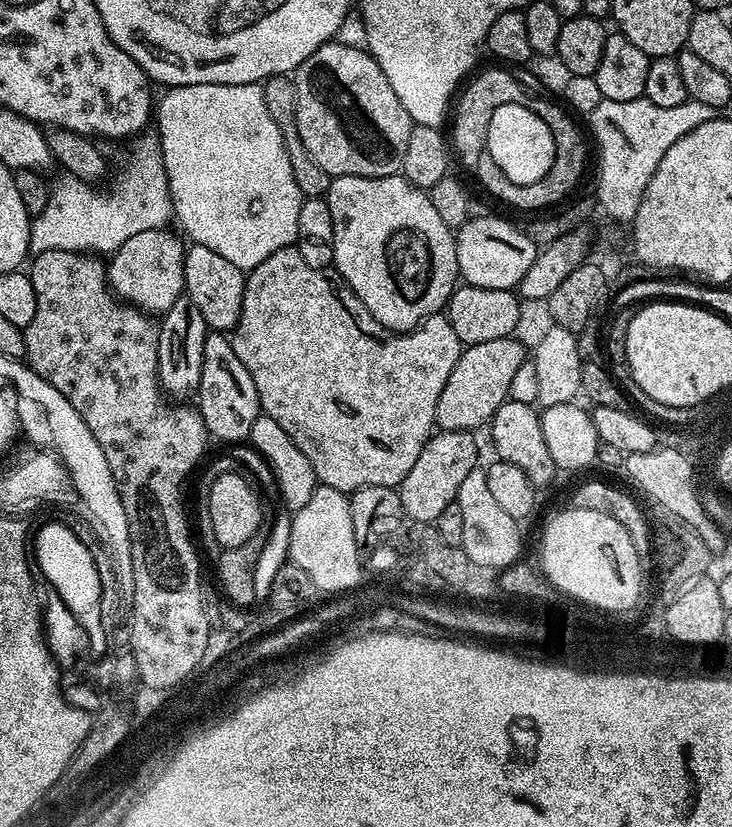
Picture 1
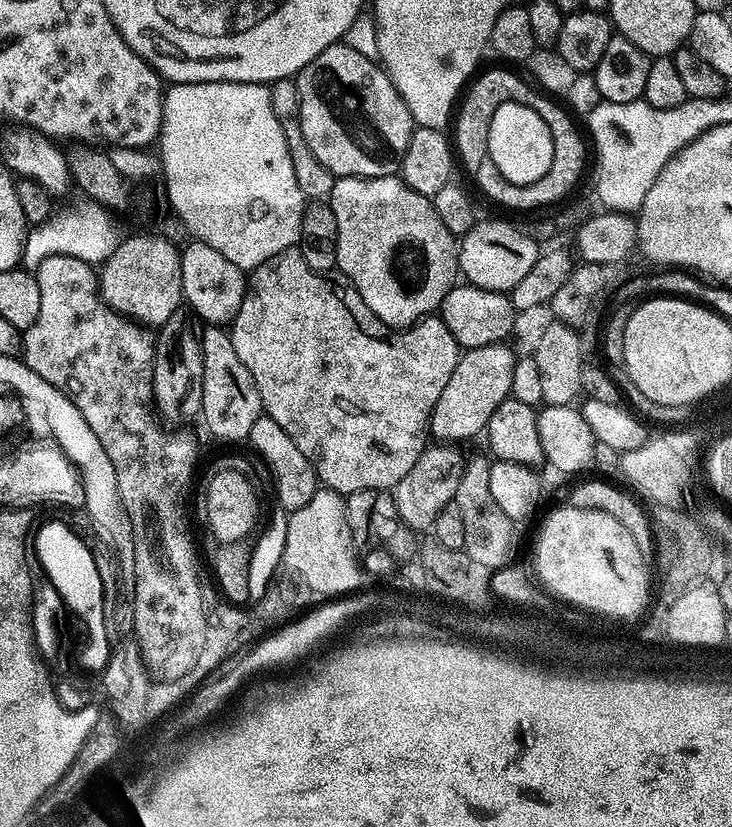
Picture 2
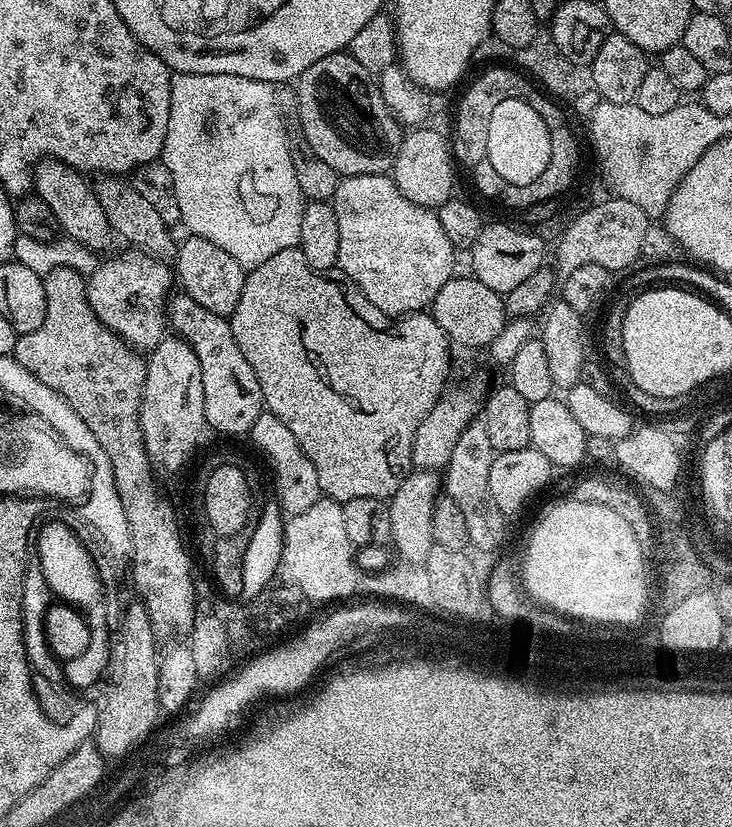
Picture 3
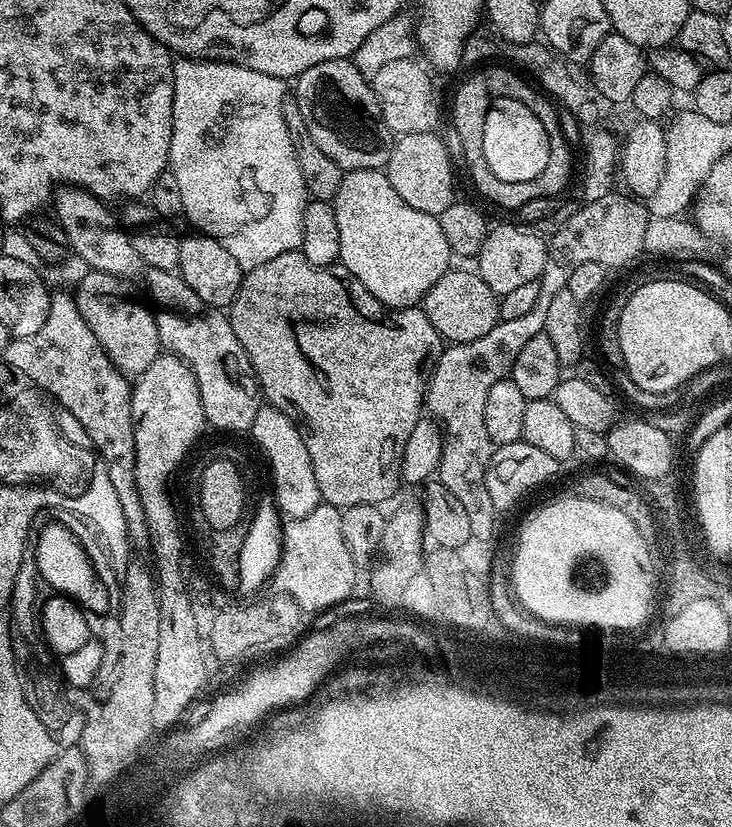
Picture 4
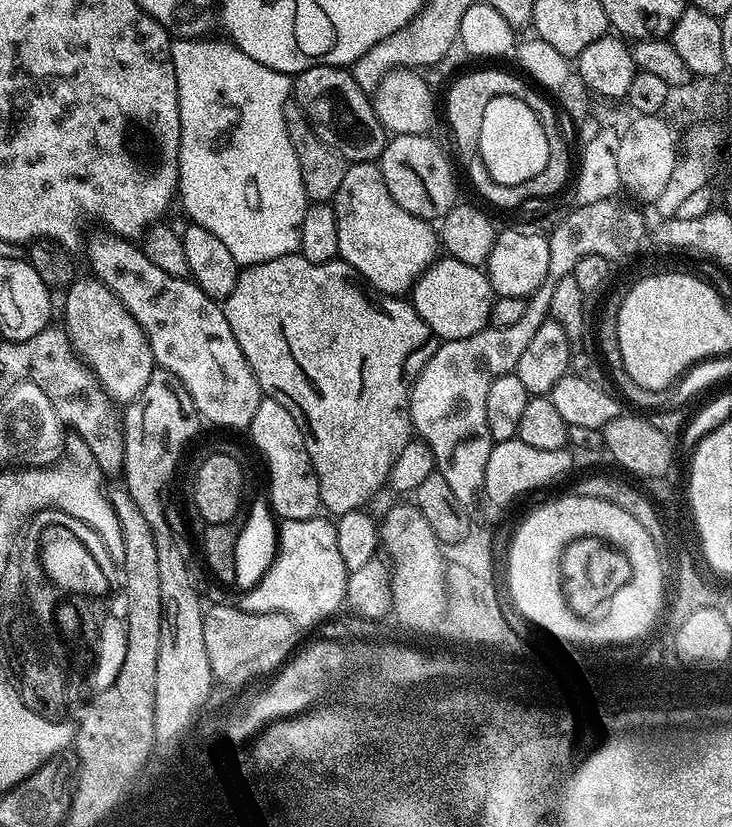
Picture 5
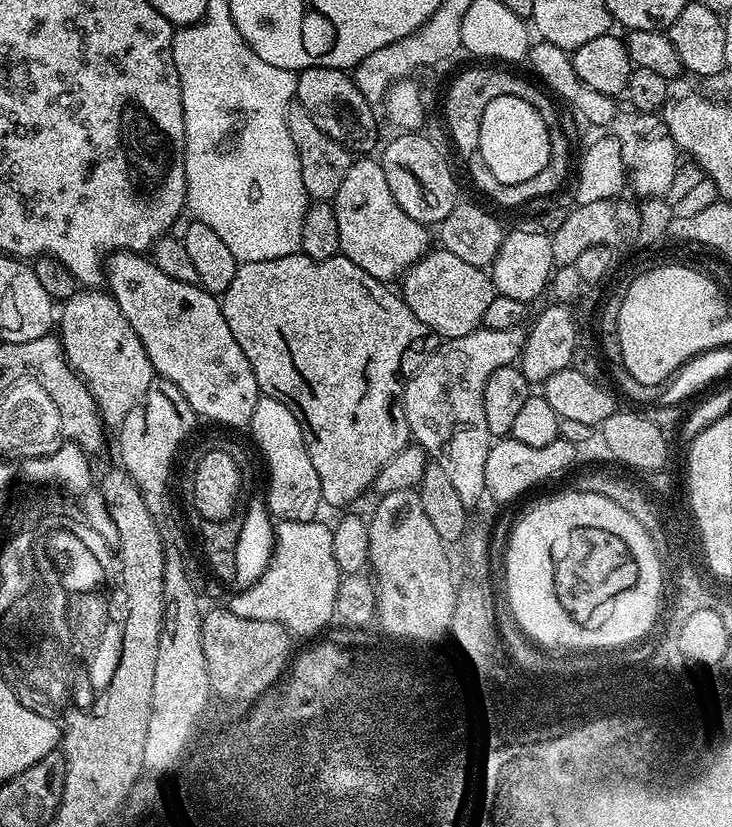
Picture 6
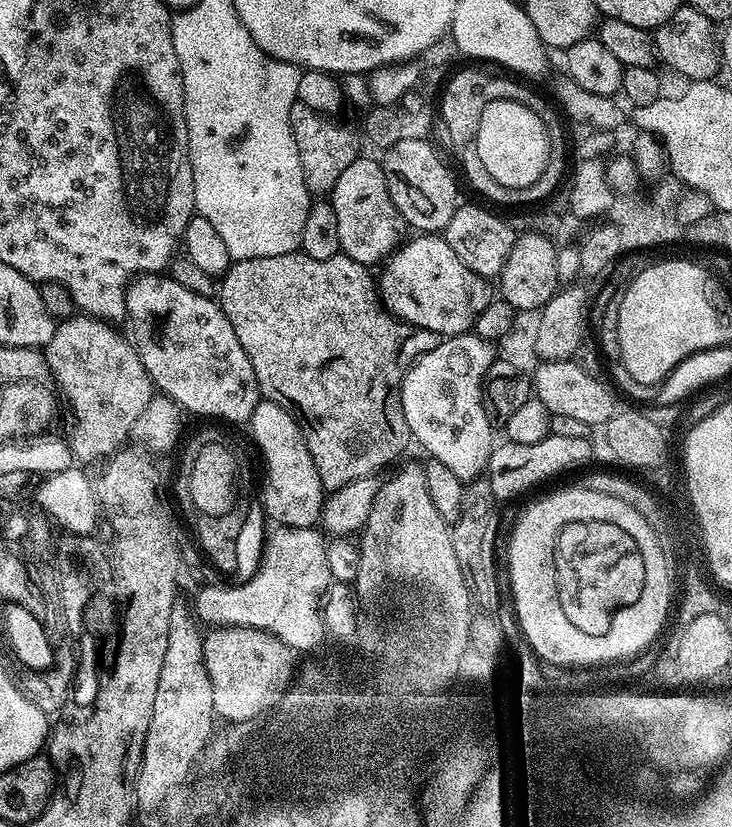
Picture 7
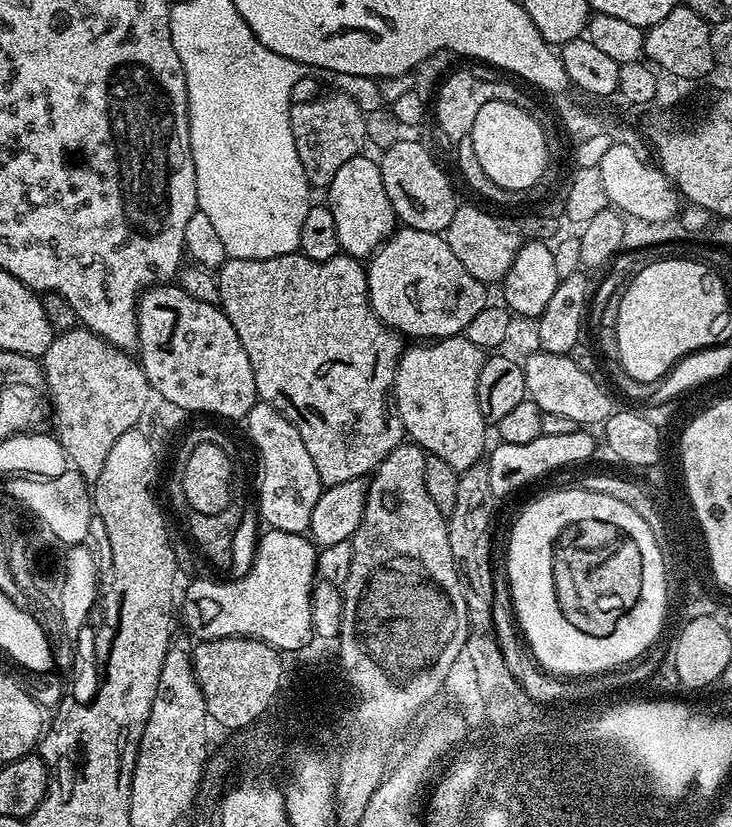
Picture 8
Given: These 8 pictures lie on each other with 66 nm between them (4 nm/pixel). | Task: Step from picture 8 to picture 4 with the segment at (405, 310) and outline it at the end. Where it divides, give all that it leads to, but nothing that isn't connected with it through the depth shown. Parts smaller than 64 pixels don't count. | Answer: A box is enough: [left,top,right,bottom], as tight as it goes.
[422,271,501,344]

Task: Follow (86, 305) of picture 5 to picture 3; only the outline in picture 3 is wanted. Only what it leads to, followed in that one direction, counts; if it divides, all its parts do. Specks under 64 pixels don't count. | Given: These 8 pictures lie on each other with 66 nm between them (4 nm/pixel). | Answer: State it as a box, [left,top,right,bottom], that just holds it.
[87,250,174,354]

